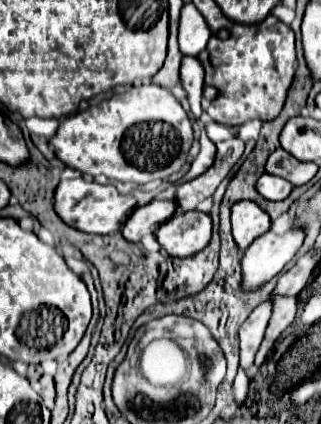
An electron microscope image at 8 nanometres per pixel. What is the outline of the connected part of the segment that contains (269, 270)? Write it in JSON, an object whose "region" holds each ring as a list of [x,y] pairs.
{"region":[[[288,230],[282,236],[266,232],[252,242],[242,256],[242,292],[256,292],[294,258],[304,242],[302,230]]]}

